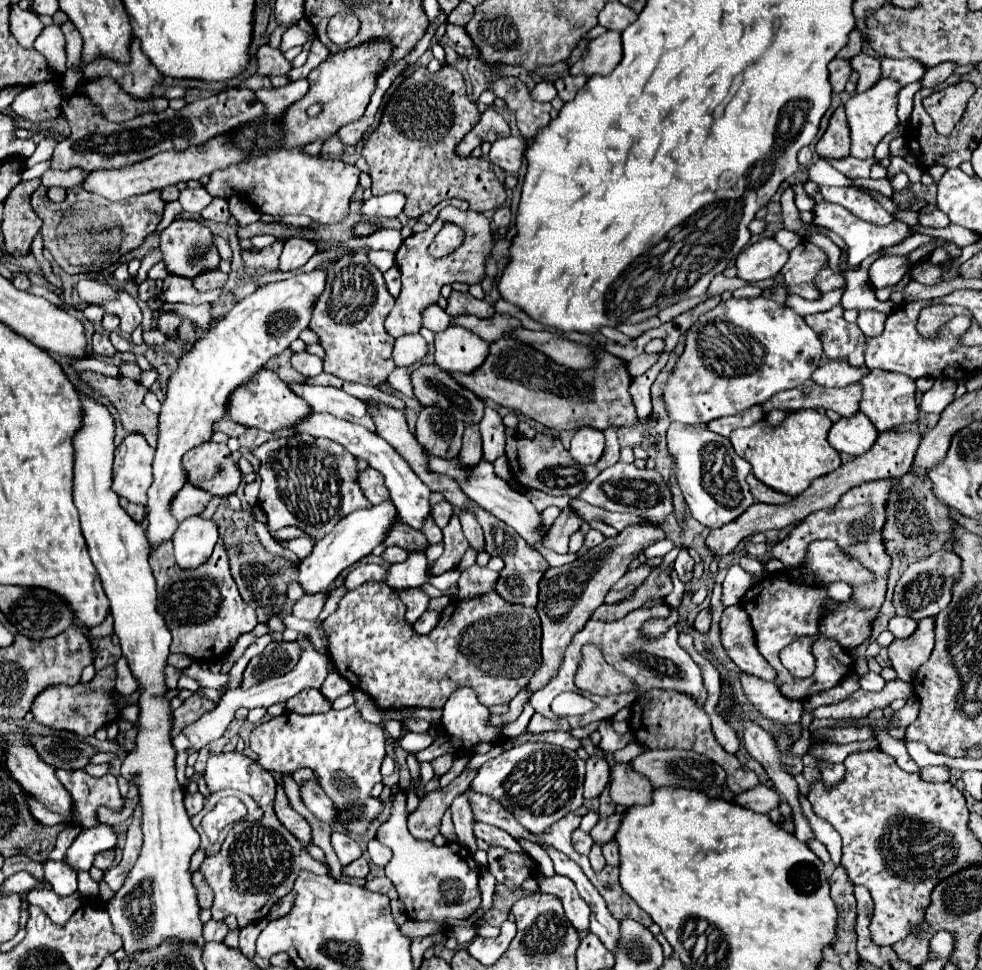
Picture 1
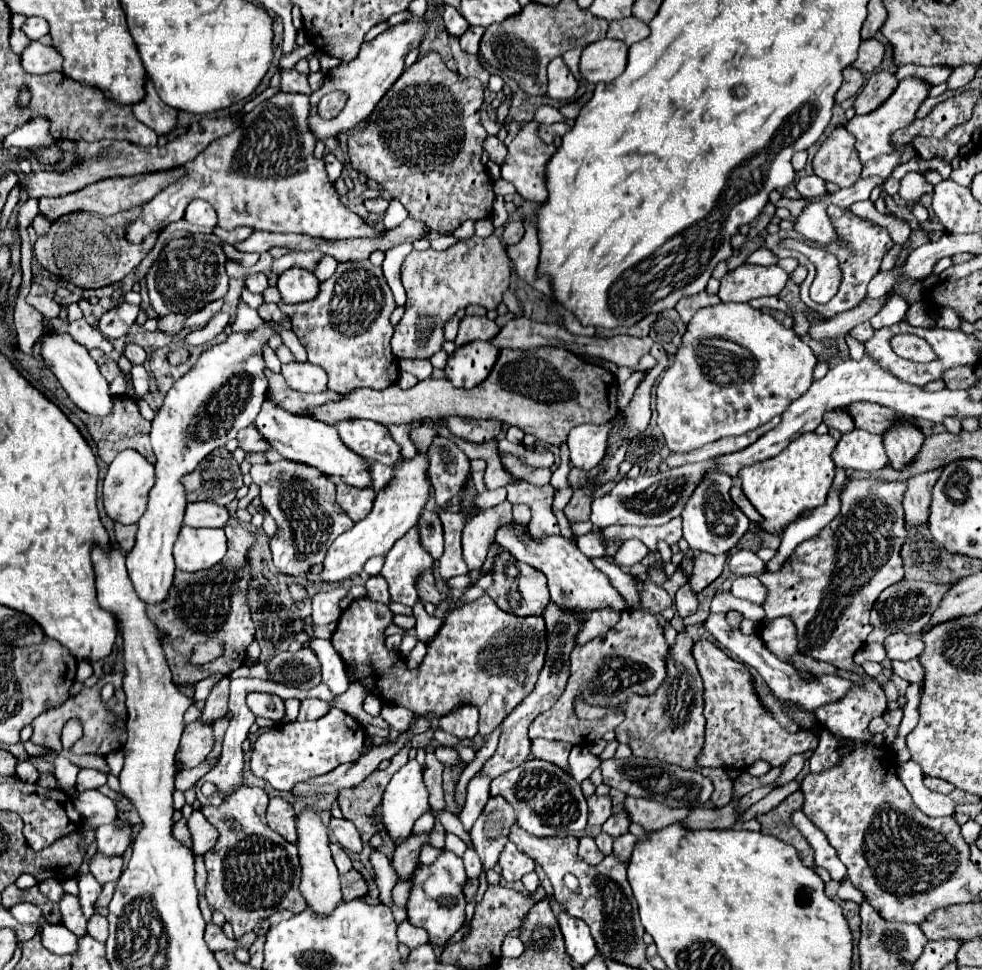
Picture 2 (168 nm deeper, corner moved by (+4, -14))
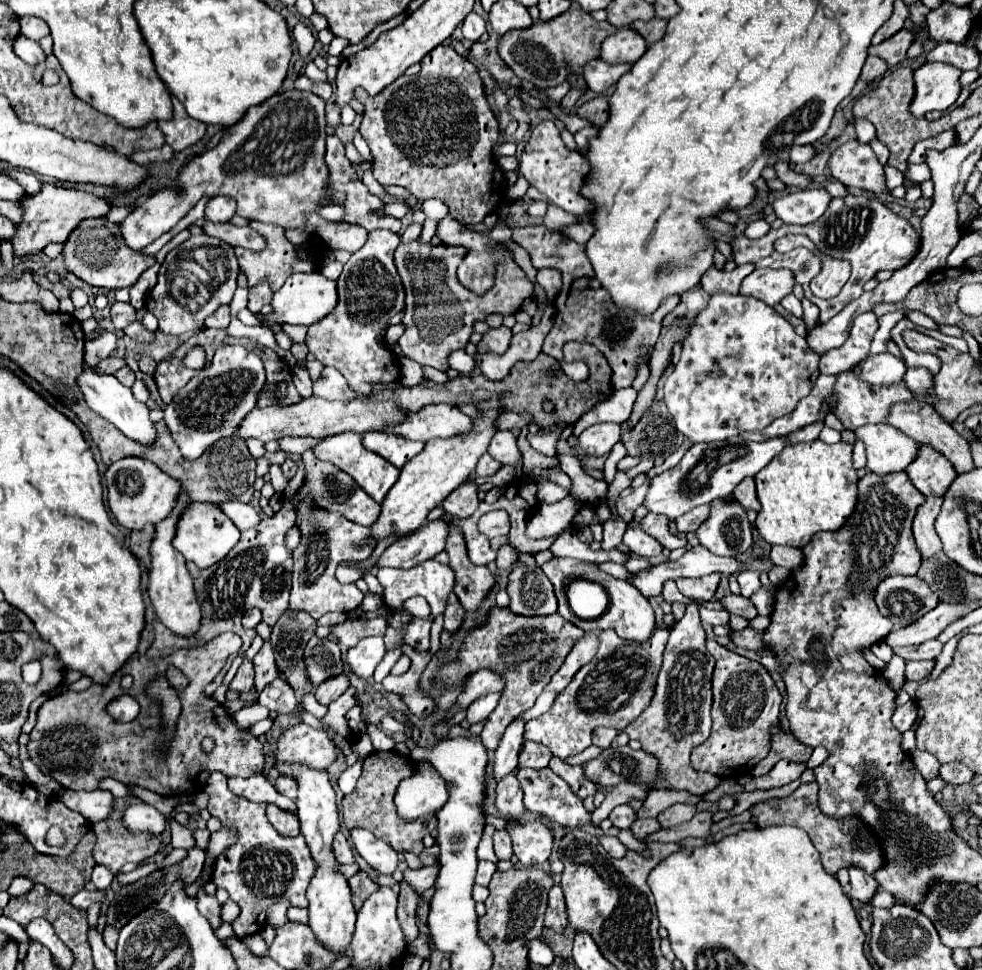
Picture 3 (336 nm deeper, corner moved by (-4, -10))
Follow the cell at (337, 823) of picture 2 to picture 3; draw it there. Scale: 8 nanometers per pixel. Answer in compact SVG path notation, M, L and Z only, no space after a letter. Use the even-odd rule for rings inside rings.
M354 828L350 832L352 842L358 850L358 854L378 872L382 874L392 874L398 864L398 854L394 848L390 848L386 842L378 840L370 830L364 828Z

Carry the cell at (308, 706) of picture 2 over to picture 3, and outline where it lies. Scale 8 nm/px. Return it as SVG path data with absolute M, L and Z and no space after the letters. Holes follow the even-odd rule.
M338 674L338 676L334 676L334 678L328 678L326 682L322 682L318 688L316 688L316 692L314 692L314 696L316 696L316 700L320 702L320 704L324 704L324 706L328 706L330 702L334 702L336 698L340 698L346 690L348 690L348 678L344 676L344 674Z

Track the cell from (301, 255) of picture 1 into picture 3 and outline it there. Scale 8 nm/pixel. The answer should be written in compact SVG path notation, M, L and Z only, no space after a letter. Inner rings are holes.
M310 272L310 274L292 274L286 284L274 294L272 298L272 306L274 312L266 316L268 322L272 324L302 324L302 326L310 326L314 322L318 322L320 318L324 318L326 314L330 314L336 308L336 282L328 280L326 276L322 276L320 272Z

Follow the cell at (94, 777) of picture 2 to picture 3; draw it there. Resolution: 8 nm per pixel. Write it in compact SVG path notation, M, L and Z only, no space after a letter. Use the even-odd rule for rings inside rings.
M104 778L104 780L100 780L100 788L110 790L110 792L112 792L116 798L130 796L130 794L128 794L128 790L126 790L126 786L124 786L122 782L118 782L118 780L112 780L112 778Z

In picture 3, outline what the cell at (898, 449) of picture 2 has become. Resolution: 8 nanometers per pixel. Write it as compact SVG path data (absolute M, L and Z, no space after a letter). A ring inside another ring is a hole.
M920 444L918 458L914 458L914 462L906 468L906 474L924 496L944 496L944 492L956 478L954 466L946 458L942 458L938 450L926 444Z

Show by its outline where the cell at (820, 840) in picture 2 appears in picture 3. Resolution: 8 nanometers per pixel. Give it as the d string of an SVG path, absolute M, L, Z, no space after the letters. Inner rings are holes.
M850 866L848 874L850 874L850 886L852 886L850 896L860 902L870 902L870 898L878 890L878 884L874 882L874 878L858 866Z

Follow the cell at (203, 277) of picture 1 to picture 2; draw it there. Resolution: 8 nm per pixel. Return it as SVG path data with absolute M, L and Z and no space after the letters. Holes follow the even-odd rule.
M222 300L212 302L210 306L202 308L198 314L192 314L192 316L186 320L186 328L202 328L202 326L206 326L220 308L222 308Z

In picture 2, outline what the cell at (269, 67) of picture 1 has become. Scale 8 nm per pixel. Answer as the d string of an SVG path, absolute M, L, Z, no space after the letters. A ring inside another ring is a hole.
M282 70L282 92L300 92L300 94L312 94L308 86L308 78L304 74L298 74L296 70Z

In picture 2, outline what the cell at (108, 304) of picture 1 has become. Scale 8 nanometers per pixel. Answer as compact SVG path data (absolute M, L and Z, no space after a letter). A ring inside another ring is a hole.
M128 344L126 350L124 350L124 356L126 356L132 364L142 364L142 362L146 360L146 352L144 352L140 346L136 346L136 344Z

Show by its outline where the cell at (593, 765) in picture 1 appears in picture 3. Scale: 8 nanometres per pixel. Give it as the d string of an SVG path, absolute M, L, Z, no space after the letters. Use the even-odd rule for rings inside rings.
M622 804L622 806L616 806L612 812L610 812L610 822L616 826L616 828L630 828L630 824L636 820L634 818L634 810L628 806L628 804Z

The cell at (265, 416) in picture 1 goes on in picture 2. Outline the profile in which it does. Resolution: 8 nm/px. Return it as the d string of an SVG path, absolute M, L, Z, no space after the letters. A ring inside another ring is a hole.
M270 400L264 402L254 424L262 432L262 436L272 444L272 448L282 454L282 458L312 466L326 476L340 476L344 480L344 484L354 486L354 488L370 488L372 486L370 462L366 458L354 454L338 438L338 430L334 426L326 426L324 422L314 422L314 418L302 418L302 416L290 414L290 412L274 406Z

